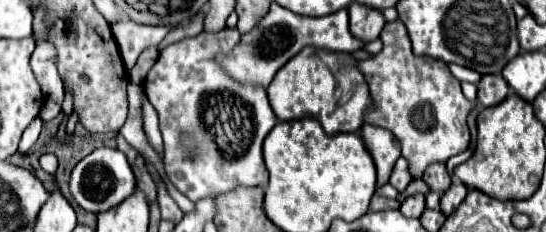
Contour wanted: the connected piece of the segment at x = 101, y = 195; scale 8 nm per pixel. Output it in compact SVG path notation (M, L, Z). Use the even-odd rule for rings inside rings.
M101 147L75 165L69 181L69 191L81 209L89 213L103 213L123 203L123 199L131 197L137 191L137 179L127 157L119 149Z

